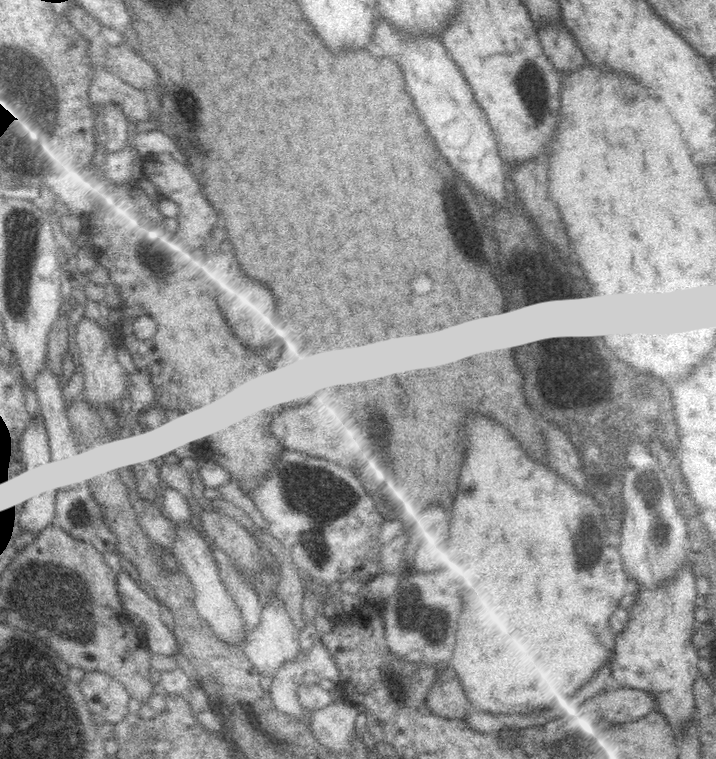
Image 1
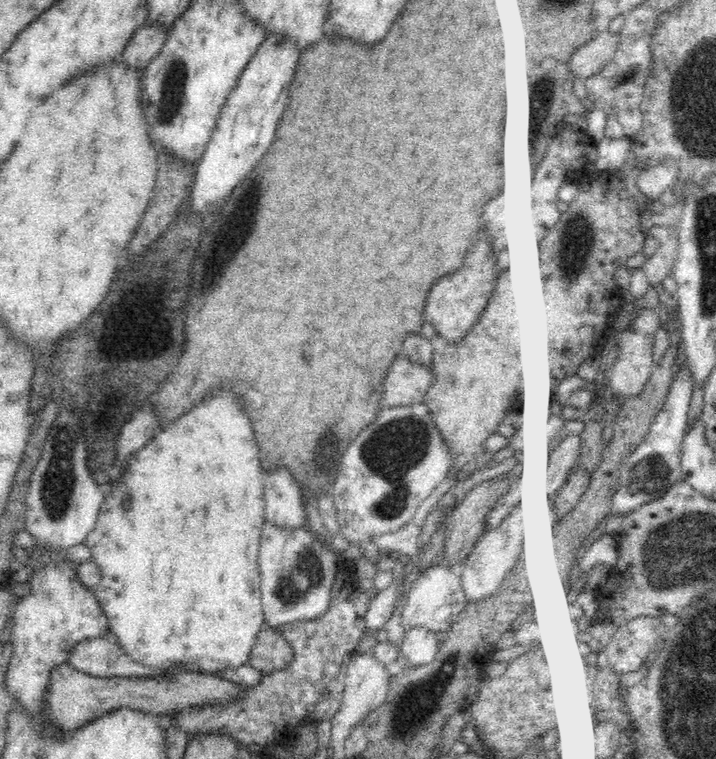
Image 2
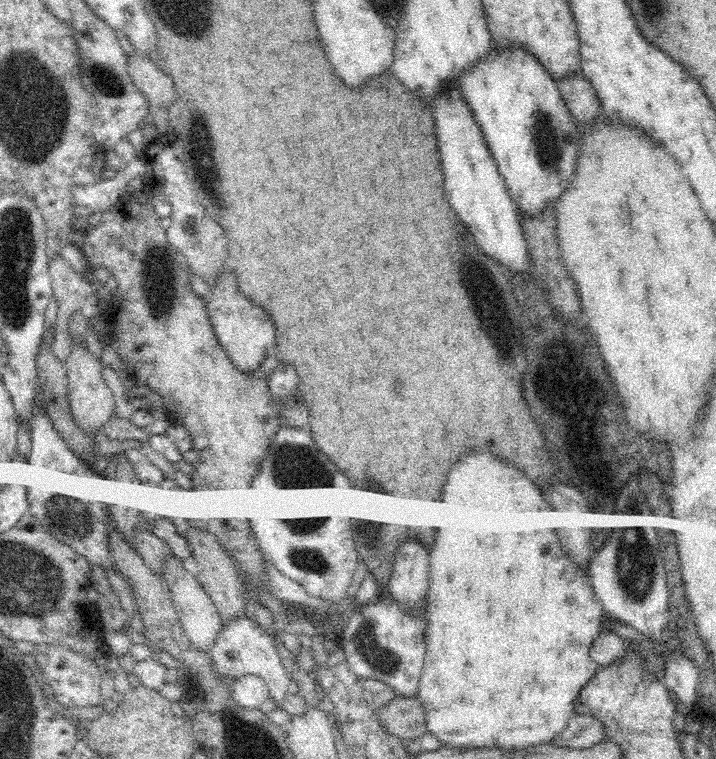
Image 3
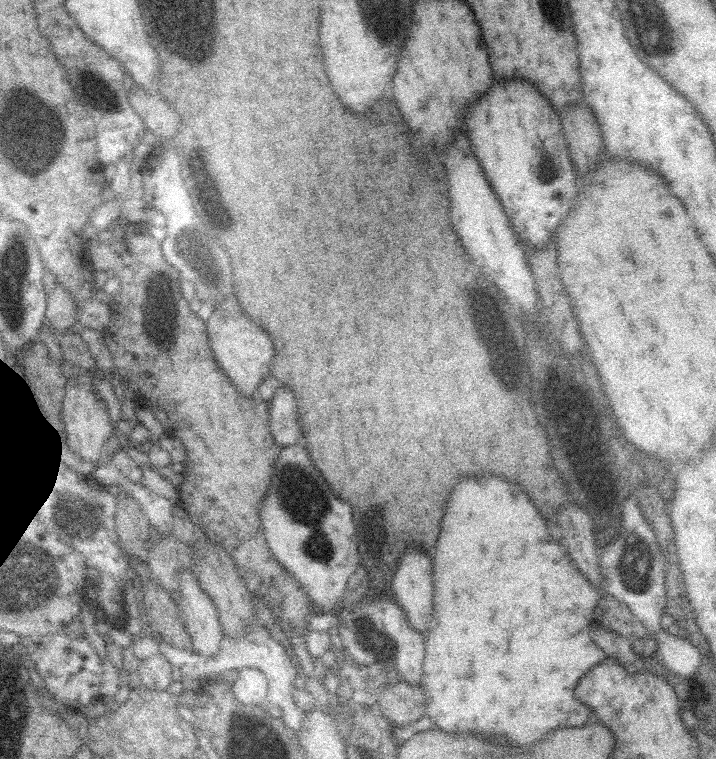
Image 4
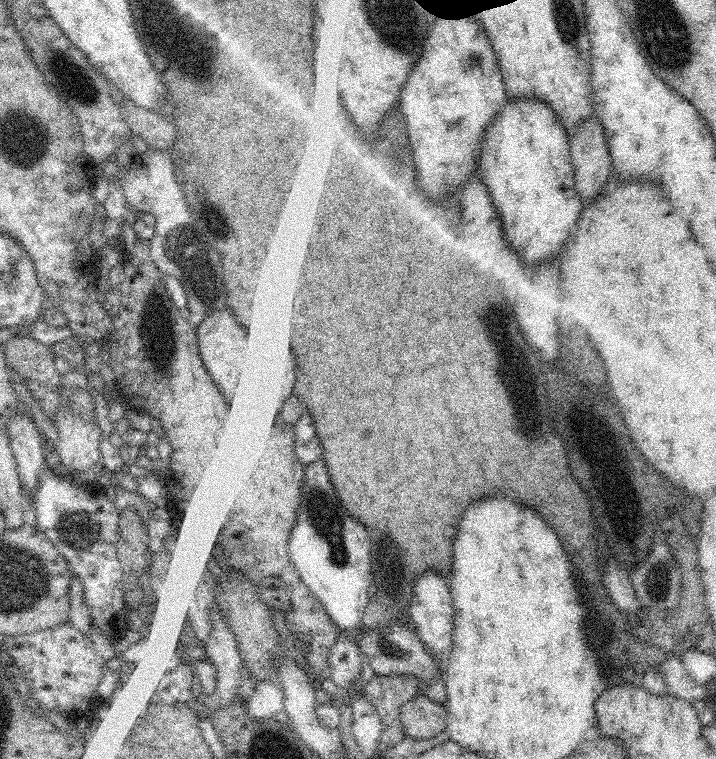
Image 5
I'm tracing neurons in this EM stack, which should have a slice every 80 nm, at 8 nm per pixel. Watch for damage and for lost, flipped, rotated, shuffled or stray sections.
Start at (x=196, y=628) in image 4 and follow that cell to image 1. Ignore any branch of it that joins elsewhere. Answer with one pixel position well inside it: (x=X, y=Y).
(x=212, y=600)

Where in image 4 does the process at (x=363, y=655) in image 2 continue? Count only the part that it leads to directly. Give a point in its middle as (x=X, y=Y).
(x=327, y=757)

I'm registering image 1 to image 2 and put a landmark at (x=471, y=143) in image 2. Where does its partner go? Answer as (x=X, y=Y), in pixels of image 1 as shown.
(x=238, y=162)

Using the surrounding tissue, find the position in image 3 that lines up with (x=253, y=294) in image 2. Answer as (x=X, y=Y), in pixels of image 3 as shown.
(x=451, y=331)

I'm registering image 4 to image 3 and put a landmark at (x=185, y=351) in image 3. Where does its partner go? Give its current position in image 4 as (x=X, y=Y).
(x=184, y=363)

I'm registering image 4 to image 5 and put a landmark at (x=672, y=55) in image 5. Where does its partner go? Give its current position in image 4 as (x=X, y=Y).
(x=661, y=54)

